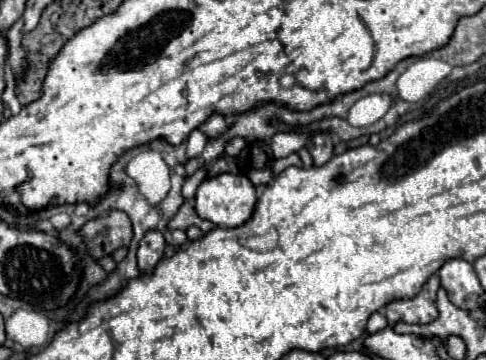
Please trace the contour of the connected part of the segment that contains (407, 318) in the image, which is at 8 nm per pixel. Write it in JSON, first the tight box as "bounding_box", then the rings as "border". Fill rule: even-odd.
{"bounding_box":[387,275,439,327],"border":[[[433,275],[421,289],[421,293],[413,299],[401,299],[387,305],[387,321],[393,327],[395,323],[431,323],[437,319],[437,291],[439,291],[439,277]]]}

